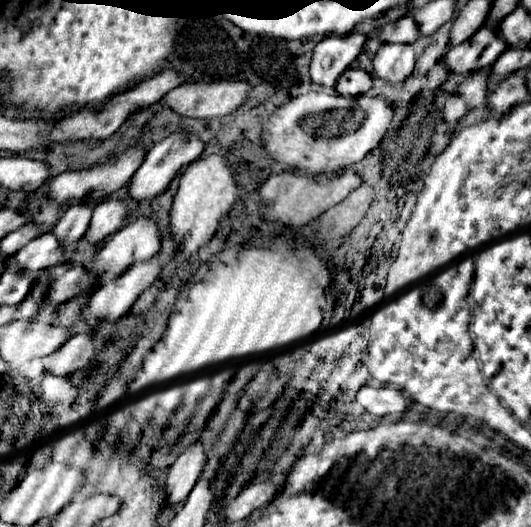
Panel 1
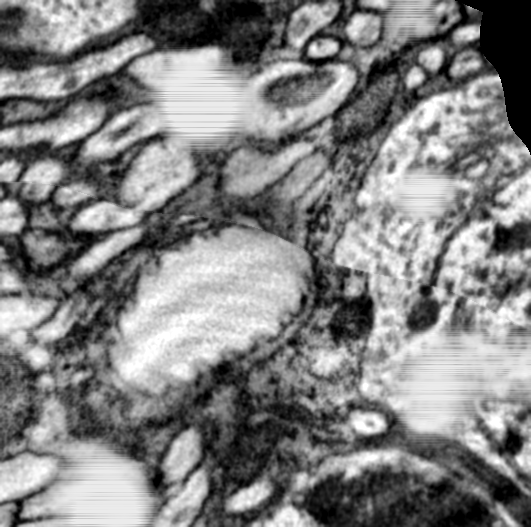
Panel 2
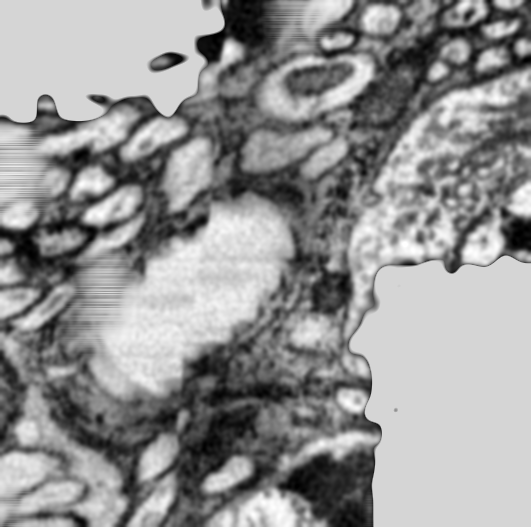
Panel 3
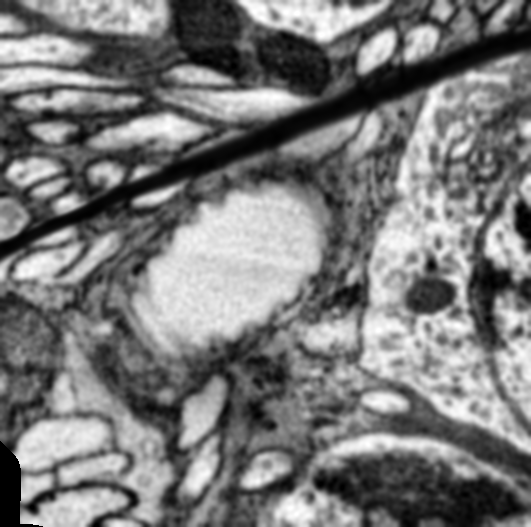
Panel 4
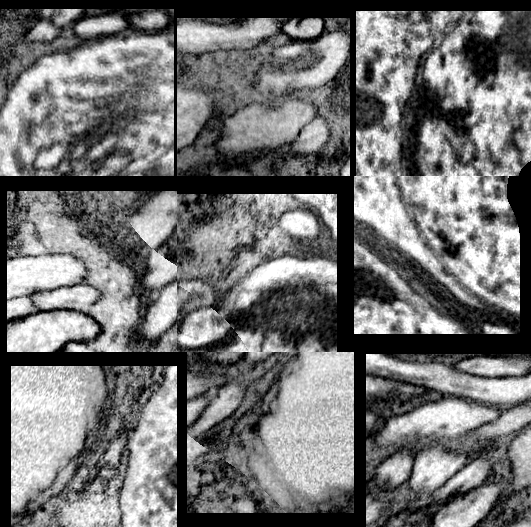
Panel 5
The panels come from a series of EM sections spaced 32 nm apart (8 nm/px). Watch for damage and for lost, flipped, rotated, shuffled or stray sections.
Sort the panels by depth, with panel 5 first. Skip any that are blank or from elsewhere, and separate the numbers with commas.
5, 4, 3, 2, 1

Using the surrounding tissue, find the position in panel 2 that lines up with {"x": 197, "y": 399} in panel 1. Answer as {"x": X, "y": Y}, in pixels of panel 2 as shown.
{"x": 187, "y": 386}

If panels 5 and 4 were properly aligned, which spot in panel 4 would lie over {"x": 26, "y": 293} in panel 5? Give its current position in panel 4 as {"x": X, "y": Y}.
{"x": 55, "y": 465}

